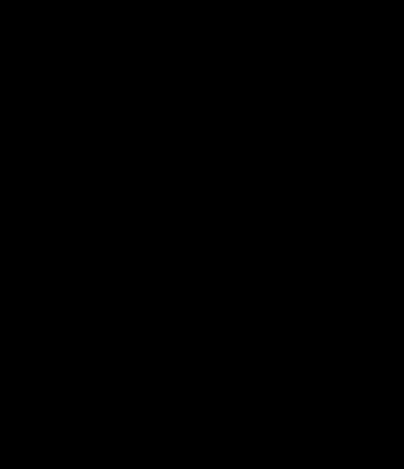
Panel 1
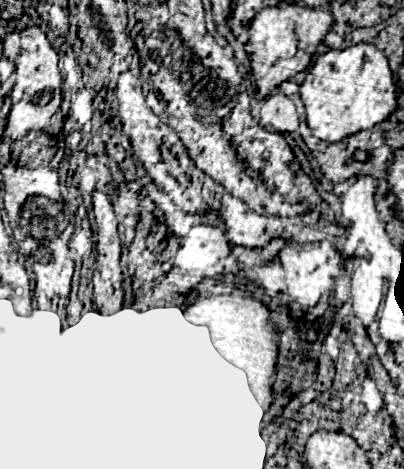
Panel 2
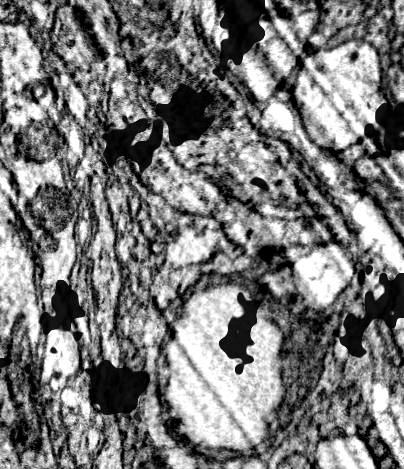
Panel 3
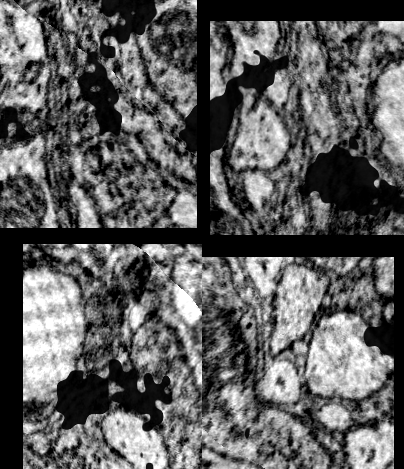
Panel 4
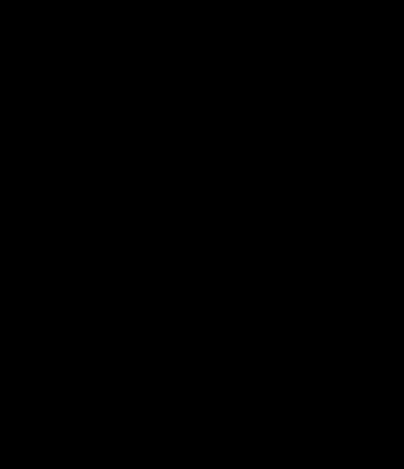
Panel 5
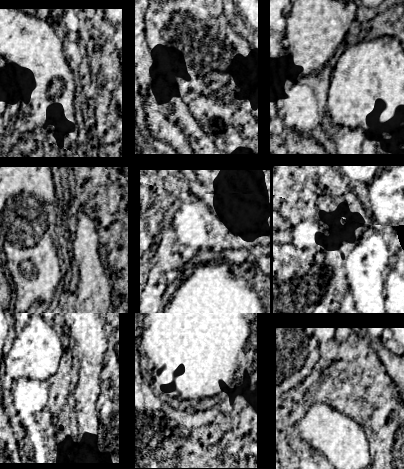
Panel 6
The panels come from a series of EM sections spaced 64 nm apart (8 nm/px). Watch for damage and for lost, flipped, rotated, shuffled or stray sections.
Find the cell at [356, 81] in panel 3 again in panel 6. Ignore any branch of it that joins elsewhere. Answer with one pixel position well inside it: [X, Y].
[375, 87]

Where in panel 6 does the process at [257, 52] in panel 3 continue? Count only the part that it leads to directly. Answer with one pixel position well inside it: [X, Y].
[314, 27]

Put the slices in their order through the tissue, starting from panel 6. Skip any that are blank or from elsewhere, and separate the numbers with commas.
6, 4, 2, 3

